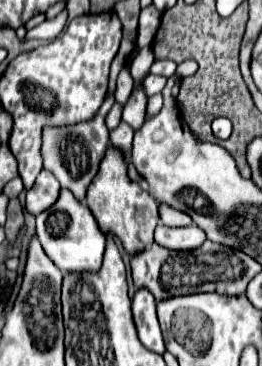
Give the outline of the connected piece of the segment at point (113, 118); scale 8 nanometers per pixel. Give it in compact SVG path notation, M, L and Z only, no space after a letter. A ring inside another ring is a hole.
M113 103L111 111L107 113L107 119L105 119L105 123L107 123L109 129L115 129L115 127L121 123L121 109L123 109L123 107L125 107L123 103Z

